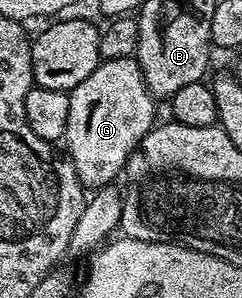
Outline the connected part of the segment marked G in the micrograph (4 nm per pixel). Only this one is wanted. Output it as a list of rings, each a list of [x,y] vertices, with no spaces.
[[[135,57],[129,59],[103,59],[81,85],[69,93],[69,121],[63,134],[67,143],[66,158],[71,160],[79,182],[87,189],[98,189],[116,182],[127,165],[131,152],[150,133],[157,123],[157,99],[147,88],[146,79]]]

